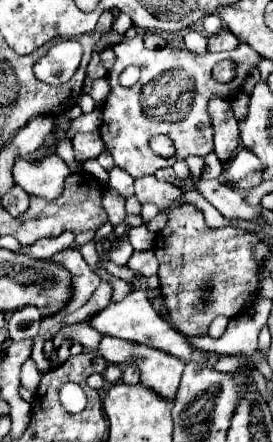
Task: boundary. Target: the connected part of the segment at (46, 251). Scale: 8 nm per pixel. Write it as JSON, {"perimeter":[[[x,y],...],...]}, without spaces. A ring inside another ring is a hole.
{"perimeter":[[[63,232],[61,236],[55,236],[55,238],[41,238],[37,240],[35,244],[29,244],[25,248],[25,252],[33,258],[39,258],[39,260],[51,260],[57,252],[61,250],[67,250],[71,244],[73,244],[75,236],[71,232]]]}

